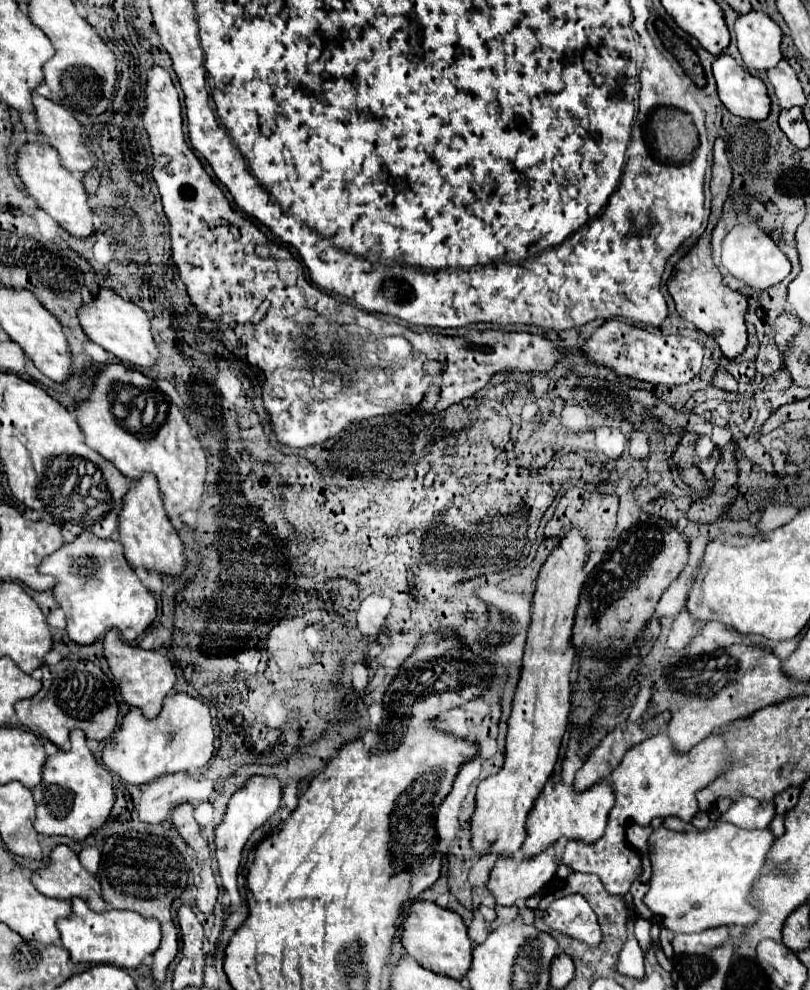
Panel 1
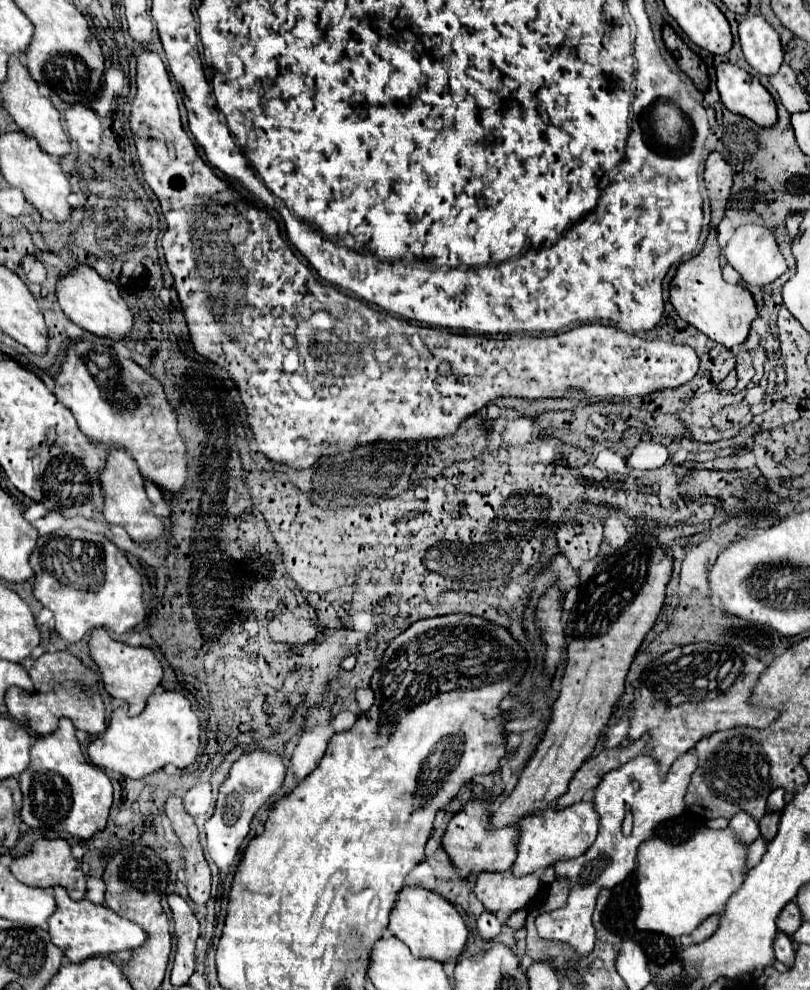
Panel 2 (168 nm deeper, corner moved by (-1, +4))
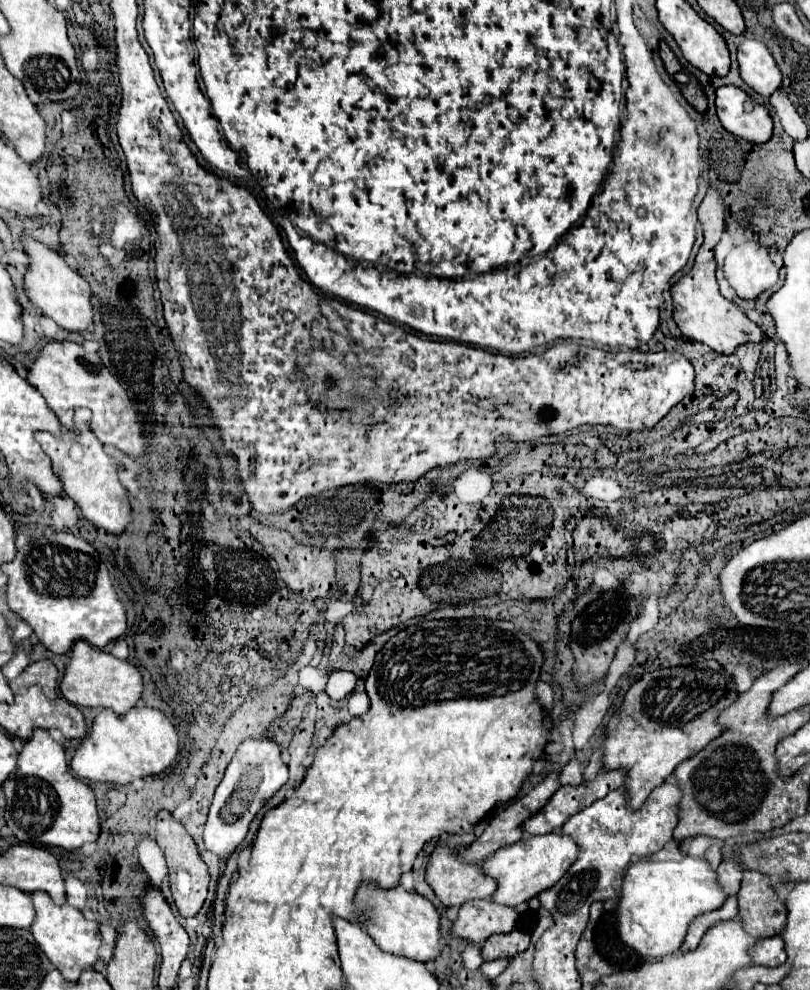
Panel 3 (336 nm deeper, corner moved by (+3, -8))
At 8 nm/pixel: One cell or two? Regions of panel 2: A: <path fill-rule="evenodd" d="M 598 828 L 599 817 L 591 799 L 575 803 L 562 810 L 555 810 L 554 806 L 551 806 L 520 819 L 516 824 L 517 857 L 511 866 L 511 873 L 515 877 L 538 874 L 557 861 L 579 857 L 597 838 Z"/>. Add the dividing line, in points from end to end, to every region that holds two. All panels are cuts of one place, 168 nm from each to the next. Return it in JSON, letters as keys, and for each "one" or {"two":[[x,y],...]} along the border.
{"A":"one"}

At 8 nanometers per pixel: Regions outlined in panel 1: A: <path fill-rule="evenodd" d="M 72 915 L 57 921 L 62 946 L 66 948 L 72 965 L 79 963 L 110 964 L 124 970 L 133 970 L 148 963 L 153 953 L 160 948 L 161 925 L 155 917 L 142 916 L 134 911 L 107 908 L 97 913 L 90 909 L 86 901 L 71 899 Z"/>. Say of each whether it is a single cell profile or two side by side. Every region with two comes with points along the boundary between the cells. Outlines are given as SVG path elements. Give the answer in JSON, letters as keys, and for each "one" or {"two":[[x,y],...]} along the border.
{"A":"one"}

